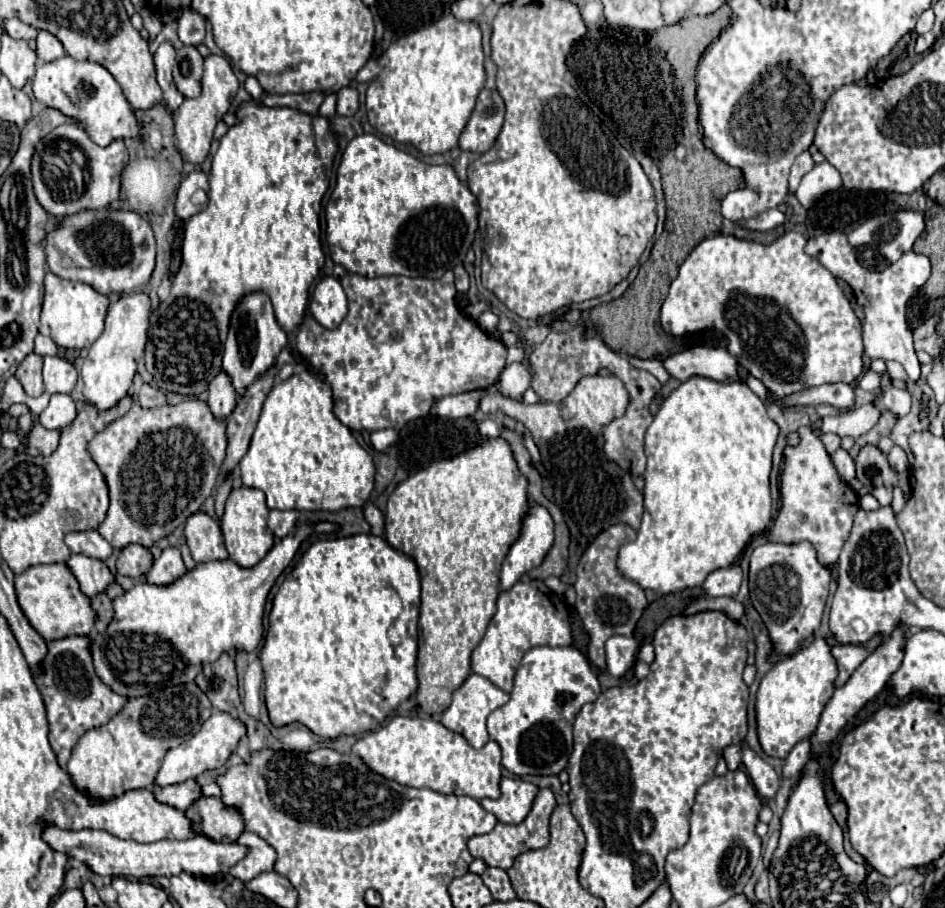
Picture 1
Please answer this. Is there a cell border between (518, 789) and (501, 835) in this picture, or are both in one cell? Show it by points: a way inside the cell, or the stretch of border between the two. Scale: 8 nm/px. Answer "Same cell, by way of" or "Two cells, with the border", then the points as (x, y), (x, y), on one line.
Two cells, with the border (499, 821), (515, 825), (523, 822), (530, 813), (530, 810), (532, 810), (539, 789)

